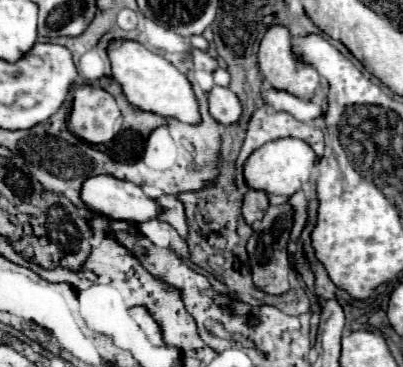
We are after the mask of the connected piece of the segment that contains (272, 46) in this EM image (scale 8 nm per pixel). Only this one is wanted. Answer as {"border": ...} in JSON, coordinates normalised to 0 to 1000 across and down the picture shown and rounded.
{"border":[[[680,65],[665,76],[660,98],[645,114],[645,136],[640,136],[640,174],[645,174],[645,196],[650,213],[690,240],[690,245],[715,245],[720,256],[749,267],[749,262],[774,262],[789,223],[794,223],[794,202],[784,196],[784,185],[774,174],[759,174],[744,153],[734,153],[734,142],[725,136],[725,93],[710,71]]]}

